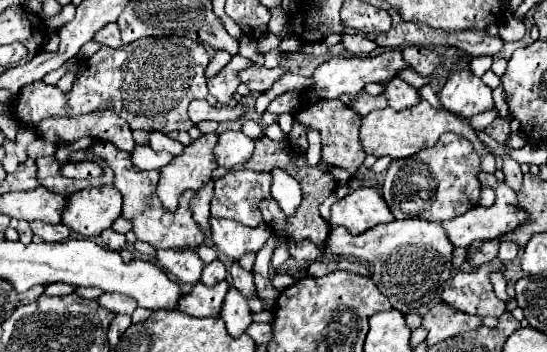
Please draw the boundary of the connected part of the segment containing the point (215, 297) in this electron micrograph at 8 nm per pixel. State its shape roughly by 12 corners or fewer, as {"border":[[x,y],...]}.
{"border":[[228,281],[196,287],[178,303],[192,317],[220,317]]}

